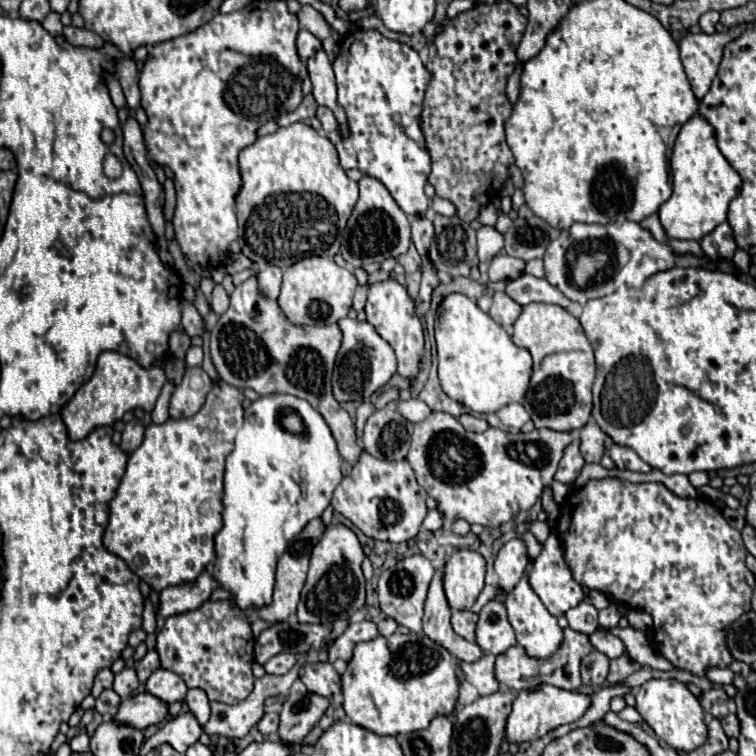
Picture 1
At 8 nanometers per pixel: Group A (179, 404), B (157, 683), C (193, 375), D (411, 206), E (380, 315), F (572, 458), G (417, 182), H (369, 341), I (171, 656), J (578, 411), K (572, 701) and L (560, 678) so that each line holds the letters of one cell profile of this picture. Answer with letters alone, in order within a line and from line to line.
A C
B
D G
E
F
H
I
J
K
L

